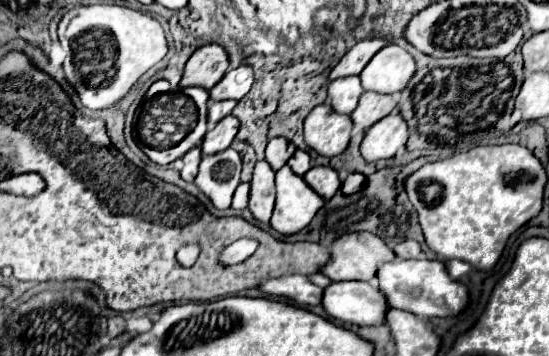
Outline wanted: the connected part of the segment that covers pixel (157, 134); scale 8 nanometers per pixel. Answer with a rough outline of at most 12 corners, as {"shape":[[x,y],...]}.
{"shape":[[203,88],[149,94],[137,144],[171,164],[207,134]]}

